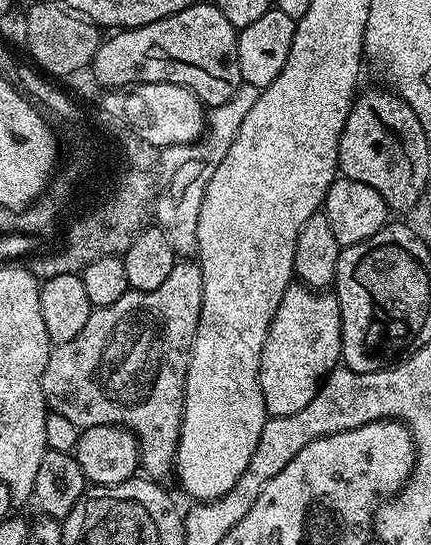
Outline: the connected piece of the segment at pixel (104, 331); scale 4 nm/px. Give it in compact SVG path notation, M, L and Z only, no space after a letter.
M178 260L172 276L152 292L129 289L116 304L91 309L88 324L77 336L54 346L44 368L42 387L46 405L80 428L121 426L138 440L138 456L145 477L166 480L175 473L182 409L186 403L186 373L202 307L202 270L197 261Z

